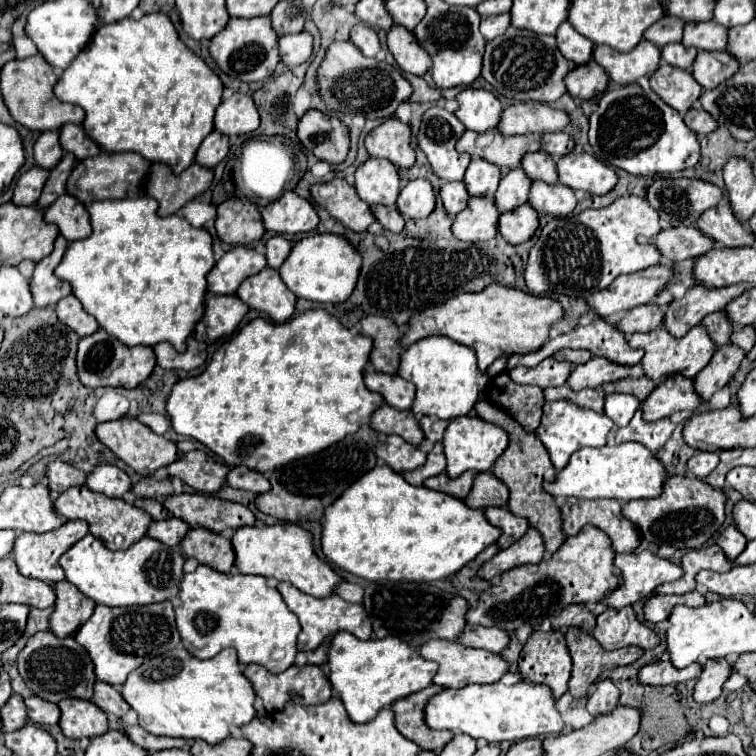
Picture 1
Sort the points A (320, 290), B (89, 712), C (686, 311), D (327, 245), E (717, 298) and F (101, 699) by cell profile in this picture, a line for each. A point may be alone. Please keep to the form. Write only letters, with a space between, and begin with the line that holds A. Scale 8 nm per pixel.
A D
B
C E
F

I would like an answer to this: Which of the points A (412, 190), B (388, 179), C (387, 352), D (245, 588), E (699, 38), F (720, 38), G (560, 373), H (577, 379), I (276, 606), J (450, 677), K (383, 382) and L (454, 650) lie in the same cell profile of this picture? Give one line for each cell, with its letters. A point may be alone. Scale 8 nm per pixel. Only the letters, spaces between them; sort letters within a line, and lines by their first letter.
A
B
C
D I
E F
G
H
J L
K

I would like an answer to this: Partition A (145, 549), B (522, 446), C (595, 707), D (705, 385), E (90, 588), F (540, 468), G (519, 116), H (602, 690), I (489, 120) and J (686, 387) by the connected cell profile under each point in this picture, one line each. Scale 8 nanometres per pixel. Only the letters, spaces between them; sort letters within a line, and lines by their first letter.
A E
B F
C H
D
G
I
J

